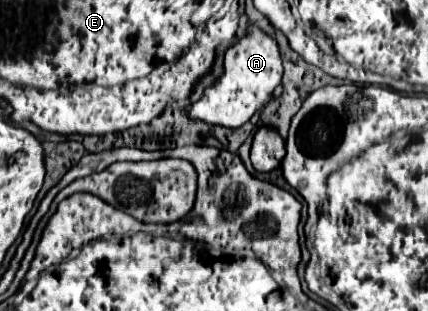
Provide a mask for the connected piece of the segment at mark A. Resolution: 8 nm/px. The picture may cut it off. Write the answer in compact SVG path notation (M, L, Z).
M249 26L247 36L229 48L229 62L225 62L223 76L205 90L201 100L187 108L189 118L199 118L211 126L219 124L227 128L239 128L257 110L261 110L267 100L271 100L271 92L281 84L281 74L283 64L277 42L263 34L257 26Z

